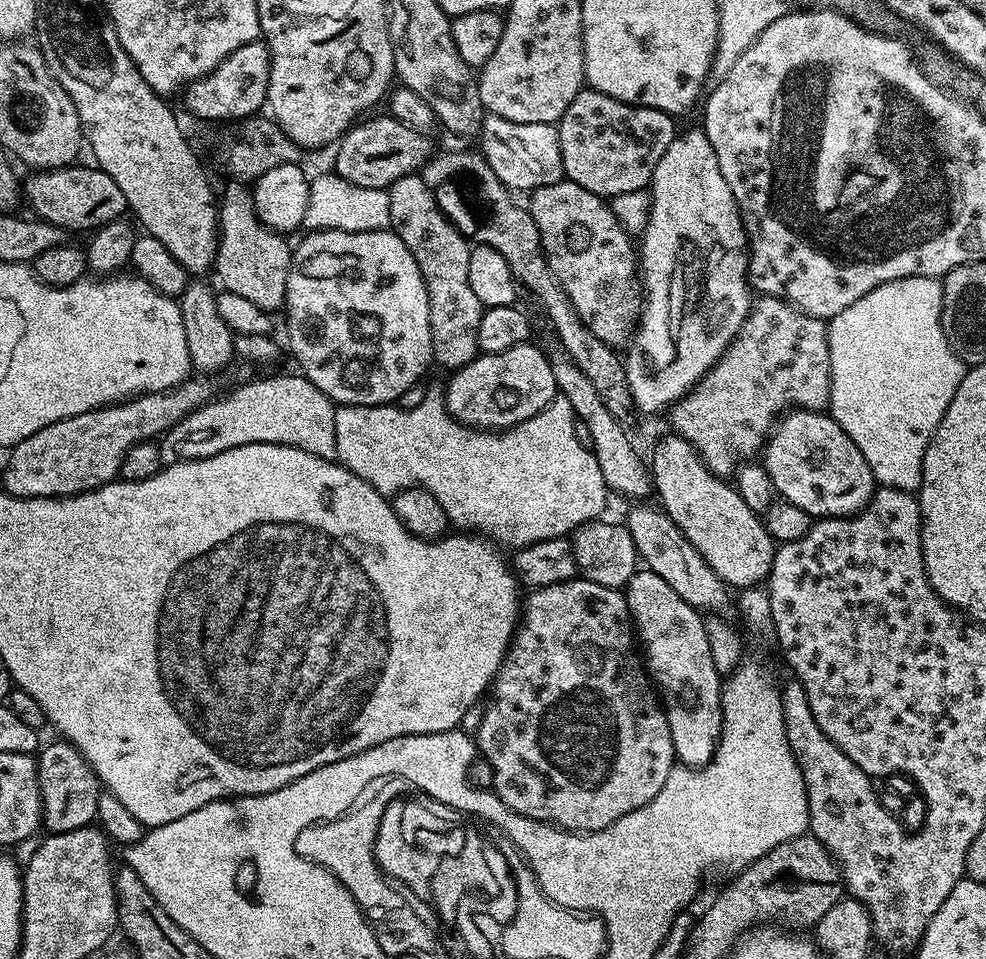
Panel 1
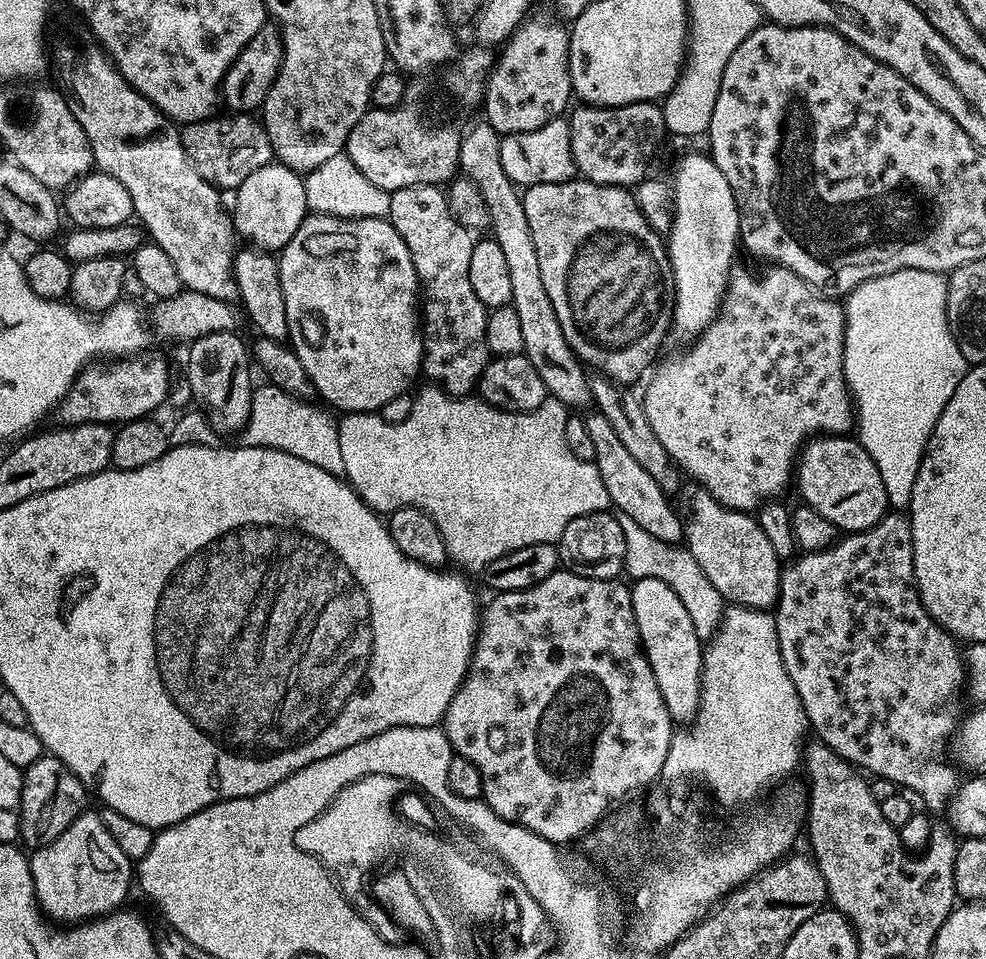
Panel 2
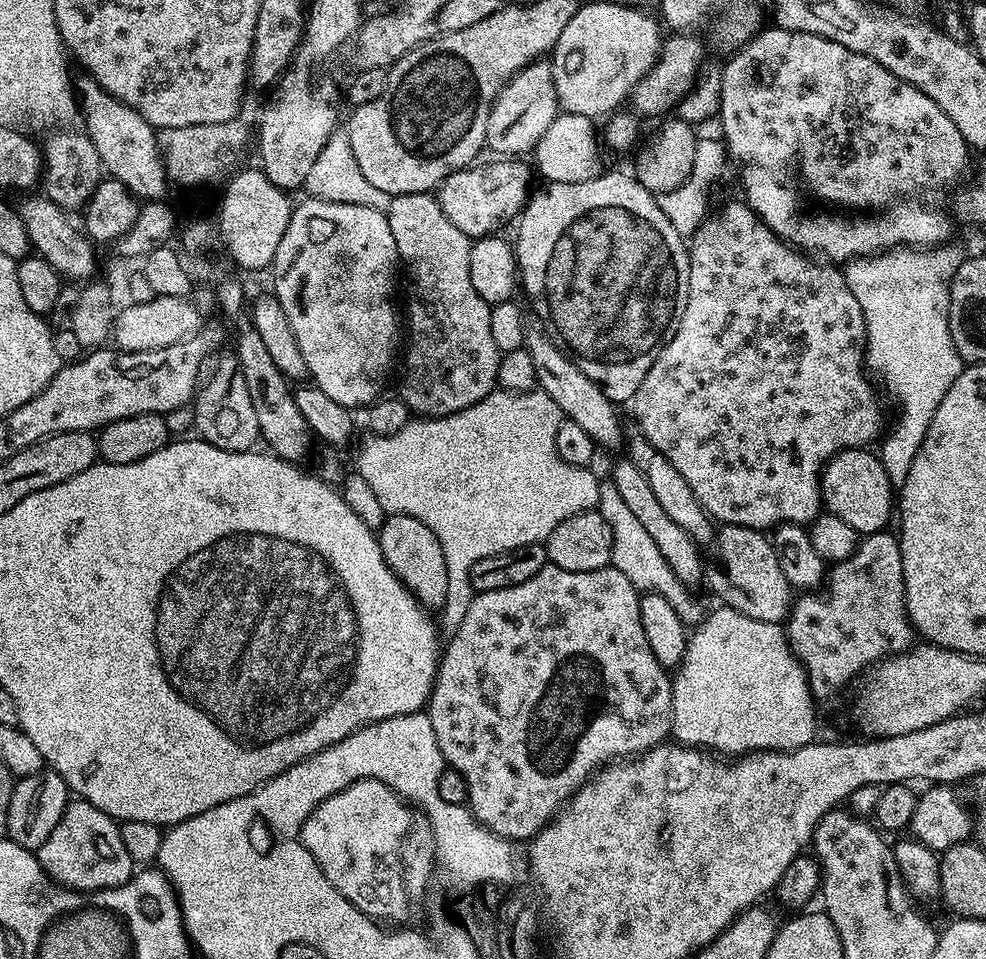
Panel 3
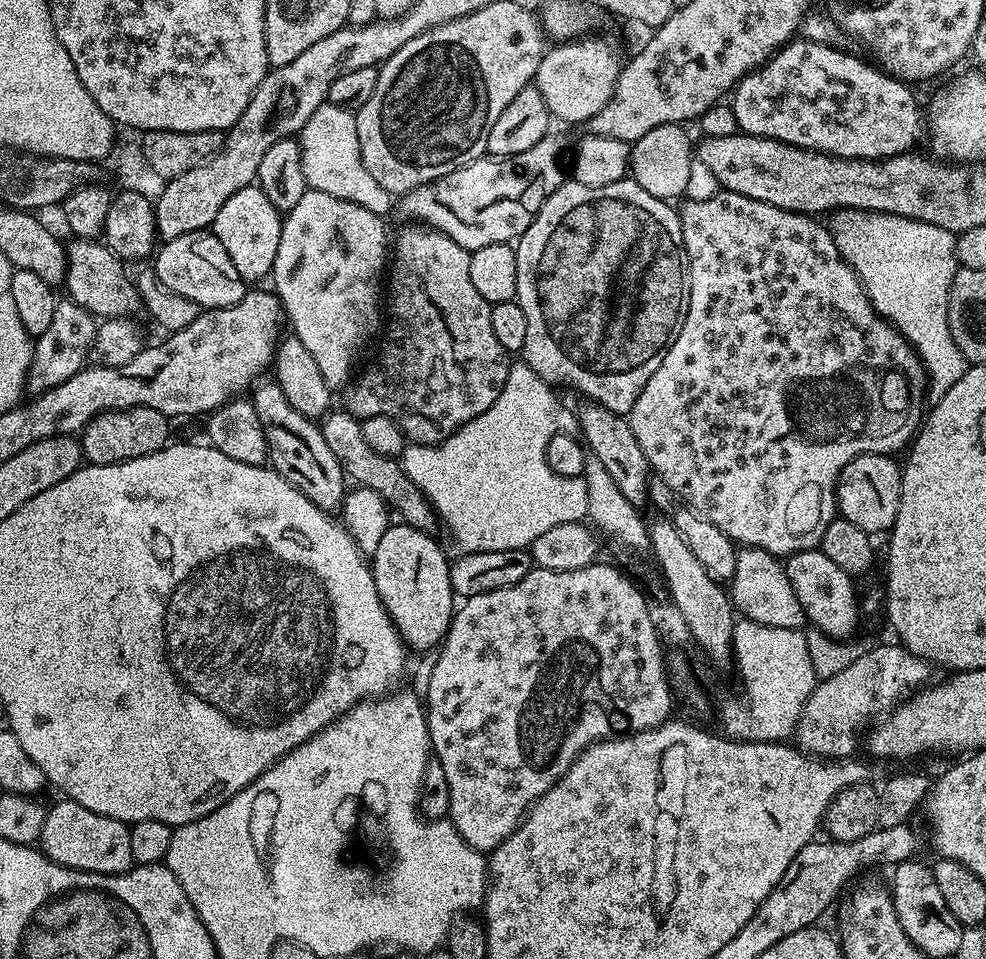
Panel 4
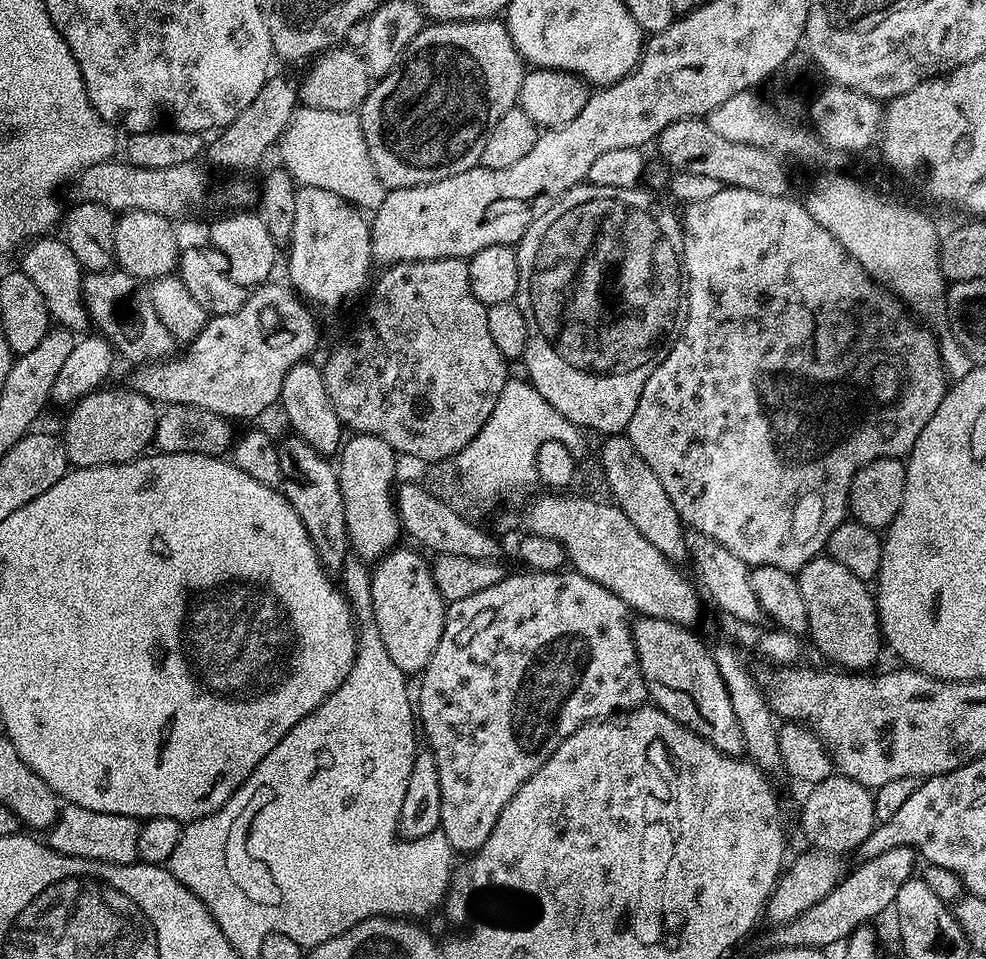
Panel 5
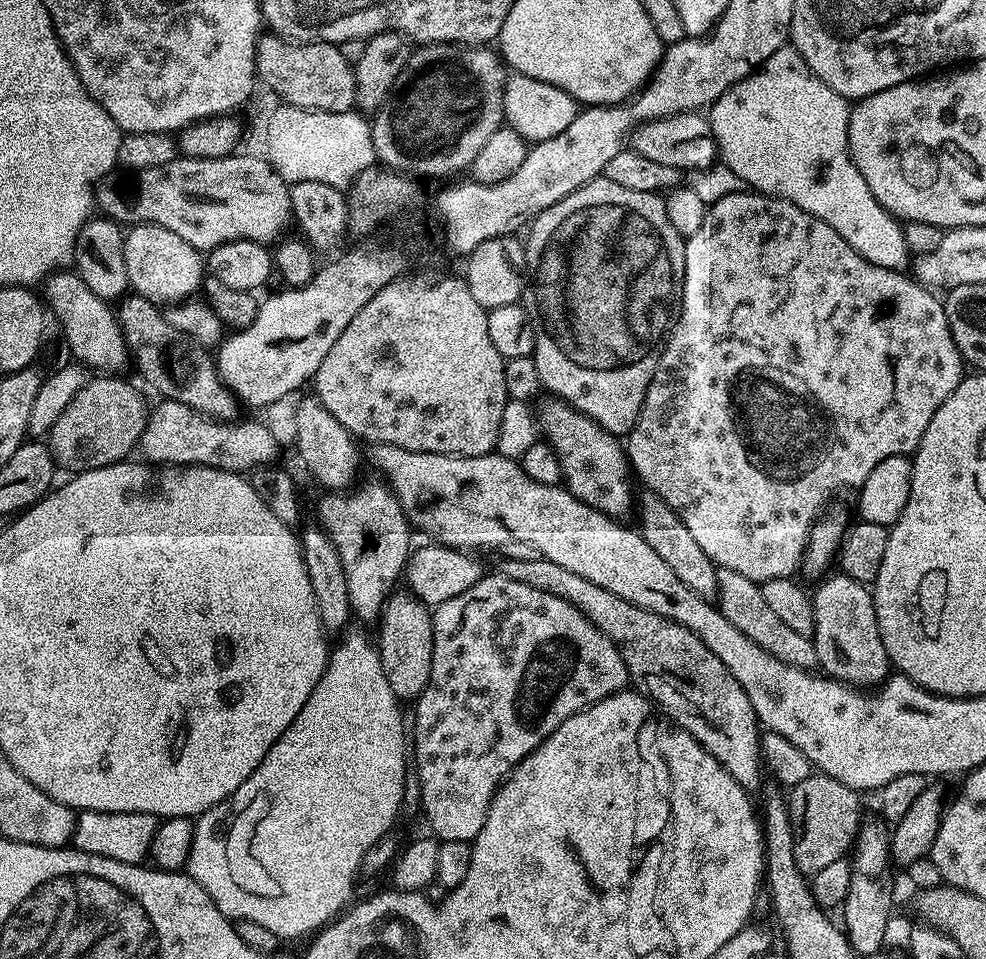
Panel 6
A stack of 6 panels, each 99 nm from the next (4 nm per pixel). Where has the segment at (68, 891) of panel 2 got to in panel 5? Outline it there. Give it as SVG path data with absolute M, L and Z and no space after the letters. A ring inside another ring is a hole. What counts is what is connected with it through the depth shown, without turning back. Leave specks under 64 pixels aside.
M65 803L60 816L46 832L46 843L55 852L97 860L103 864L134 864L138 860L141 821L134 816L86 810L86 806Z

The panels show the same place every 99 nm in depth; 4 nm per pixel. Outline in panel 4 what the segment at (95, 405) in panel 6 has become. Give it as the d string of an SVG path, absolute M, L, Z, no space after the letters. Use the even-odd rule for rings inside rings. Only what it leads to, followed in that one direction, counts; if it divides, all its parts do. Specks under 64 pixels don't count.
M146 406L123 408L117 412L100 412L84 427L83 432L79 433L80 451L89 464L117 464L142 458L146 454L154 454L168 447L168 424L169 417Z

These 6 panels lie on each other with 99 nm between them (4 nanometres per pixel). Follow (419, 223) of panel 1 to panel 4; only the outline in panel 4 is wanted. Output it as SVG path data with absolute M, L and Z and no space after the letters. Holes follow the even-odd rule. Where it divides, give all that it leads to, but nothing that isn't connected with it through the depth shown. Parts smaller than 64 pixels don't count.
M408 226L408 229L401 234L400 241L397 244L395 241L394 255L390 260L390 271L386 276L388 341L385 342L384 349L377 354L376 361L369 368L362 369L363 367L361 367L355 373L351 383L343 389L343 407L350 415L360 420L375 416L389 416L404 431L405 437L409 441L422 444L441 444L450 434L454 434L466 422L470 422L470 418L478 418L478 414L482 414L486 410L490 410L490 406L494 406L494 398L498 398L498 394L502 394L502 386L506 386L506 374L510 371L510 364L508 364L510 354L499 344L498 337L495 336L491 326L490 310L492 305L486 302L486 298L482 298L482 294L478 294L474 282L470 282L471 257L472 253L468 249L458 246L458 242L454 242L454 238L446 238L446 234L442 234L437 228Z

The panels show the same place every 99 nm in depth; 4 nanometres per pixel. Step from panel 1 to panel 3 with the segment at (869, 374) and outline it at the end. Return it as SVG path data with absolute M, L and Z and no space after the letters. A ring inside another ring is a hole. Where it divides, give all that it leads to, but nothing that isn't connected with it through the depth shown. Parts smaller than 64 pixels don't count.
M956 242L925 249L897 246L874 256L849 260L842 268L846 286L850 286L850 294L858 298L858 306L862 306L866 322L867 371L873 377L876 375L884 383L885 390L900 403L900 417L896 420L896 429L883 437L879 445L881 448L878 448L882 466L894 486L906 482L906 474L910 474L910 462L914 462L922 446L922 438L926 438L926 430L930 430L930 422L934 422L934 410L938 410L942 398L946 398L946 390L954 386L954 382L966 367L966 361L960 357L954 346L954 338L948 325L950 286L958 266L965 258L966 252L963 252Z

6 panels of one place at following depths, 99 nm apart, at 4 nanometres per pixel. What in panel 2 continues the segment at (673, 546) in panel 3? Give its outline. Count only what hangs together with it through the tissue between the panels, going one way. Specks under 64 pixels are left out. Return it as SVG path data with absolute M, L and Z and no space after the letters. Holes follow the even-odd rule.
M595 410L589 412L583 419L586 430L594 441L594 463L598 474L602 474L611 507L617 513L634 518L634 522L638 522L638 526L642 526L646 534L654 534L654 538L664 540L667 544L679 545L684 538L684 520L681 513L679 516L672 509L673 501L662 490L662 486L658 486L658 482L654 482L654 478L646 474L646 470L642 470L642 465L634 459L630 450L626 450L626 445L618 438L614 426L606 422L604 415Z

